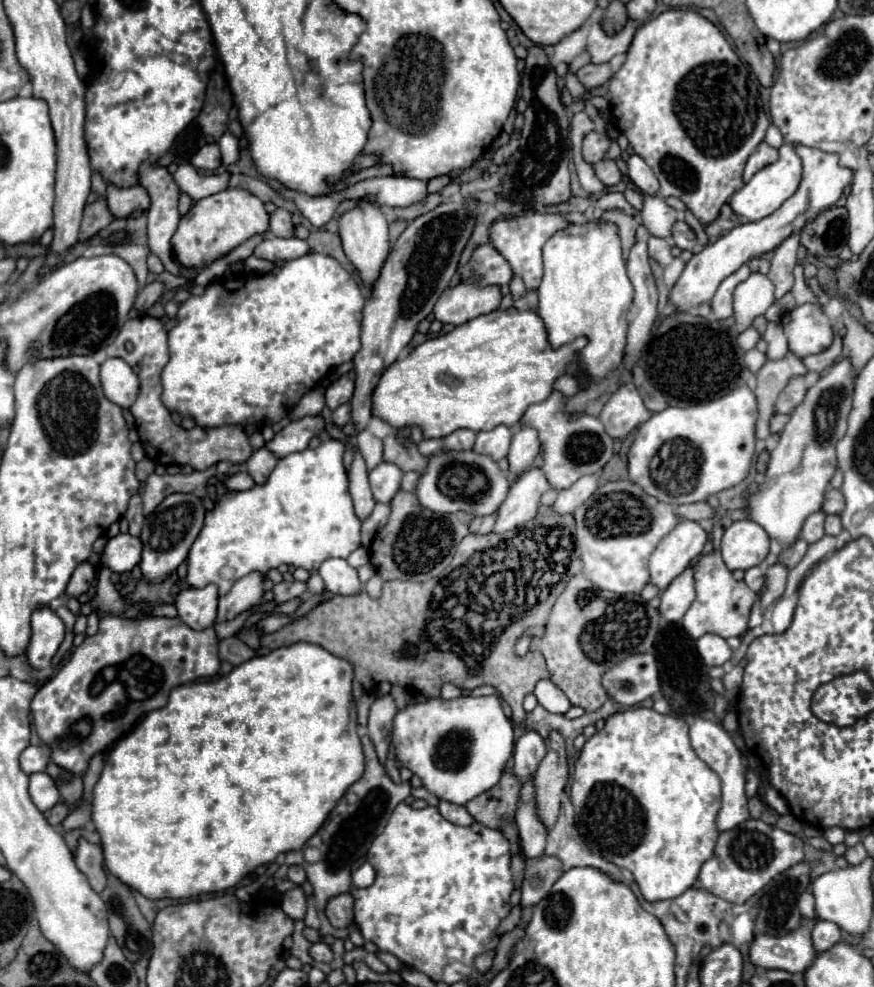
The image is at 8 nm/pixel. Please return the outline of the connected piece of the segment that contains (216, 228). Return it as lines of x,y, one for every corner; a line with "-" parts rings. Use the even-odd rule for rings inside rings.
235,187
225,189
205,199
199,199
195,207
181,219
171,243
173,251
183,267
191,269
205,269
217,259
225,257
243,241
251,239
253,235
263,235
269,231
269,213
265,205
255,195

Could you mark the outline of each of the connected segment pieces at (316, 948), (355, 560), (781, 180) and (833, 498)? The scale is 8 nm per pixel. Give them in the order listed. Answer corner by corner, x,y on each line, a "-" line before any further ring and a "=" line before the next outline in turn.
323,941
313,943
311,949
309,949
309,955
311,955
315,961
325,961
325,963
329,963
329,961
333,959
333,953
331,953
329,945
325,945
=
365,547
355,549
355,551
353,551
353,553
347,557
347,563
349,563
351,567
361,567
361,565
369,563
369,551
367,551
=
783,145
779,147
779,159
767,167
763,167
759,173
753,175
753,179
749,183
745,183
729,201
731,209
735,211
735,215
743,217
745,221
761,221
767,215
771,215
773,211
777,211
799,187
801,183
801,175
803,175
803,165
795,153
793,145
=
829,489
829,491
825,493
823,511
825,511
827,515
841,515
843,505
845,505
845,501
843,501
843,495
841,495
839,489

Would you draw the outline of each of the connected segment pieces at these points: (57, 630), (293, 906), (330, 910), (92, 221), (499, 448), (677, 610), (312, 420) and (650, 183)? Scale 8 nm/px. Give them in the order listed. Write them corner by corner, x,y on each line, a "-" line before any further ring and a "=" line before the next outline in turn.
47,605
37,607
31,615
31,643
27,647
27,659
33,669
45,669
49,667
53,655
57,653
63,635
65,625
61,617
=
295,887
291,891
287,891
281,899
281,909
285,911
285,915
289,915
293,921
297,919
305,919
305,911
307,911
307,899
301,887
=
341,893
331,897
325,905
325,915
333,927
349,927
353,923
353,897
351,893
=
97,199
95,203
85,205
83,221
81,221
81,231
79,231
79,241
91,239
101,229
105,229
109,223
113,223
115,219
117,217
107,207
107,199
=
499,425
491,431
479,431
473,449
477,453
487,453
489,457
495,457
495,461
499,461
507,455
511,437
513,435
511,435
511,429
507,425
=
697,565
687,567
663,593
659,613
665,621
677,623
683,619
691,603
695,601
695,569
=
307,415
297,421
291,421
287,427
283,427
275,437
265,445
275,453
277,457
285,457
297,451
307,449
309,441
319,435
325,429
325,421
321,415
=
631,155
627,161
627,175
629,179
645,193
645,195
657,195
659,191
659,181
655,177
655,173
651,171
651,167
639,157
639,155

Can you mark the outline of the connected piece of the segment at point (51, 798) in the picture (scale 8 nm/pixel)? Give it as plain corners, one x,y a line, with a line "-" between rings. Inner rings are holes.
33,773
29,783
29,795
39,811
49,811
59,803
59,791
47,773

